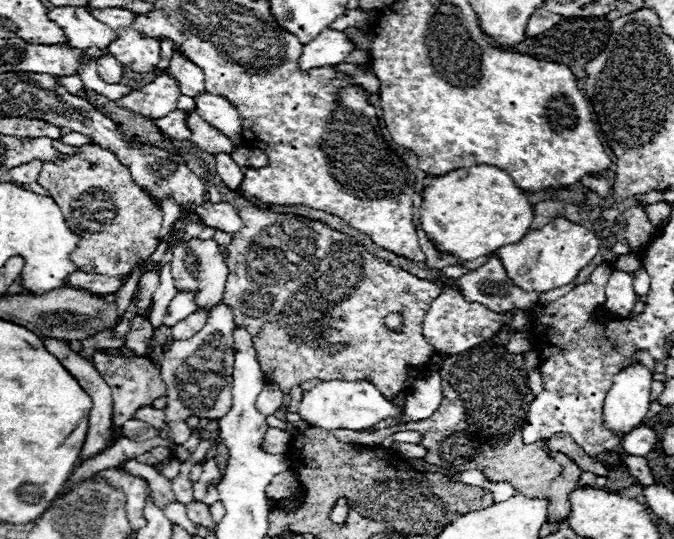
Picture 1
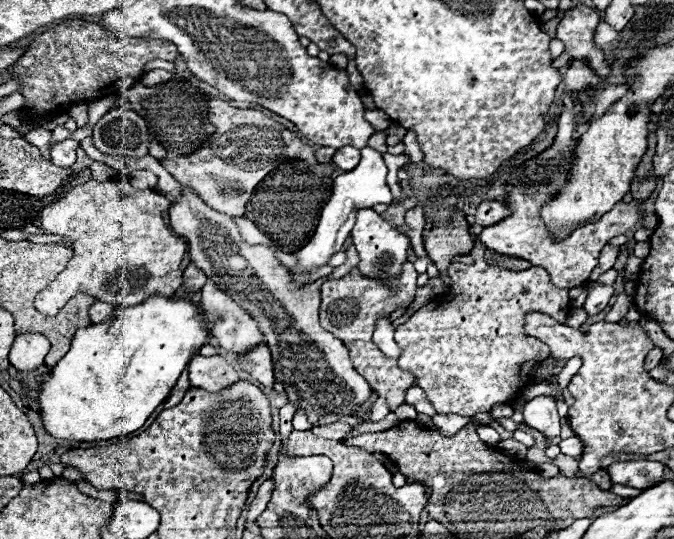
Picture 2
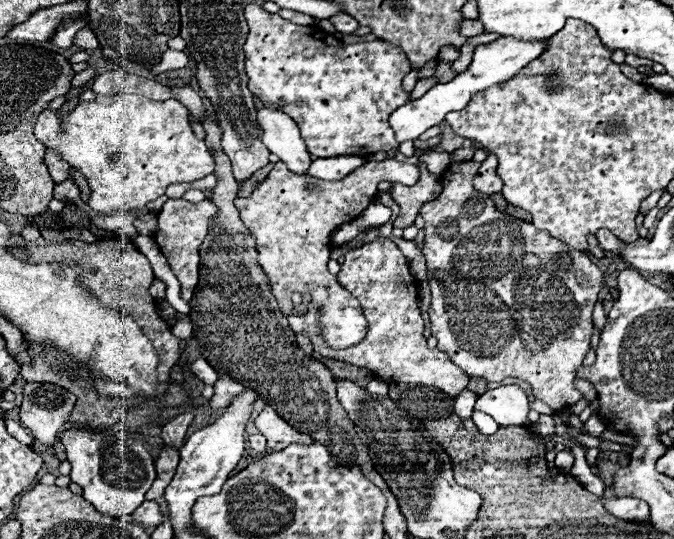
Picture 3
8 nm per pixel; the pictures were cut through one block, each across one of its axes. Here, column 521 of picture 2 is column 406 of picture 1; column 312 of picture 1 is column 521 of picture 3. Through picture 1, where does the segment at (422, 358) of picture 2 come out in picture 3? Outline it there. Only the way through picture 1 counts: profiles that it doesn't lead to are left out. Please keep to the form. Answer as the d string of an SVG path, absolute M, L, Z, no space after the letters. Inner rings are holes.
M462 162L462 164L452 164L444 174L442 174L442 192L434 202L428 202L420 208L420 216L424 218L426 226L424 226L424 256L426 256L426 264L428 264L428 282L430 282L430 292L432 292L432 300L430 300L430 330L432 336L438 338L438 348L448 352L448 356L452 358L452 362L456 362L456 366L460 366L470 378L484 378L488 382L500 382L504 378L522 378L532 386L532 394L536 396L536 400L546 402L554 412L568 408L572 404L576 404L578 400L582 400L582 394L574 388L574 378L576 378L576 370L580 368L588 348L590 348L590 338L592 338L592 308L598 300L598 294L604 286L604 272L590 262L590 258L586 256L586 252L574 250L568 244L552 238L548 232L544 230L536 230L530 222L524 220L516 220L514 216L508 216L504 212L498 212L494 208L494 202L490 200L490 196L480 194L478 190L474 190L472 186L472 178L476 176L480 164L478 162Z

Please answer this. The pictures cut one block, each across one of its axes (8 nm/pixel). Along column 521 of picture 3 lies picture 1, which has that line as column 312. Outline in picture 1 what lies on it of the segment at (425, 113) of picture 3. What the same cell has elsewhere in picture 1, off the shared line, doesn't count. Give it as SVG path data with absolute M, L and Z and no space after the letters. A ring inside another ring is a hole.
M328 28L322 30L322 34L316 36L312 42L304 44L298 66L304 72L314 68L324 68L324 66L338 66L348 58L352 50L354 44L346 38L344 32L336 32Z

